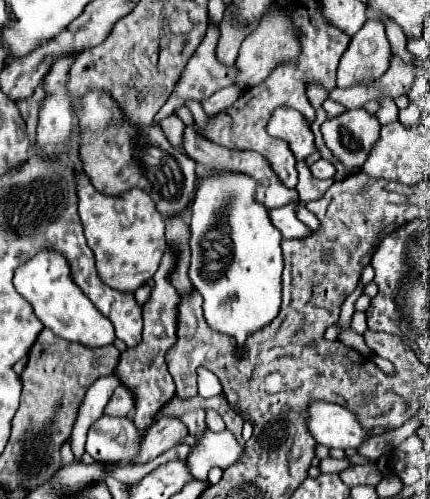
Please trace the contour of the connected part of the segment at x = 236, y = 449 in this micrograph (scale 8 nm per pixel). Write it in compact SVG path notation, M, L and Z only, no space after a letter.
M207 431L203 437L197 437L197 445L187 457L189 469L197 481L207 481L207 473L211 467L227 469L241 459L243 447L237 443L231 431L213 433Z

